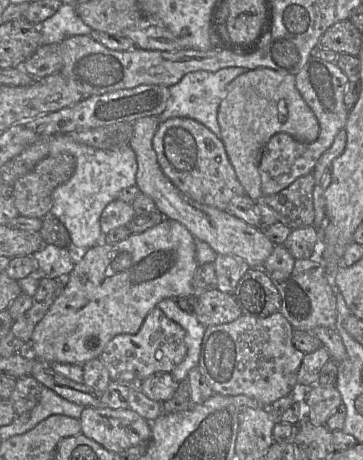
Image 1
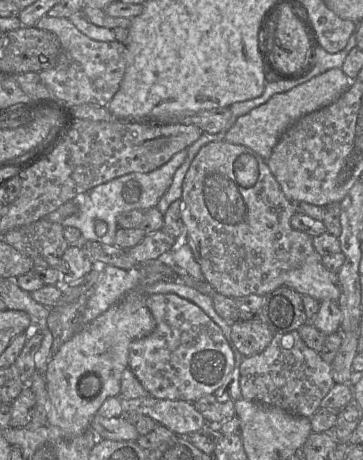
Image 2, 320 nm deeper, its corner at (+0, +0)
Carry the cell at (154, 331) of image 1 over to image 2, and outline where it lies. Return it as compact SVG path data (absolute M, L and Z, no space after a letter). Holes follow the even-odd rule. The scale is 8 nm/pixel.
M173 293L147 296L146 305L156 327L148 336L130 344L128 368L147 393L159 399L193 403L206 395L214 395L221 387L226 387L235 367L235 356L220 327L199 306Z

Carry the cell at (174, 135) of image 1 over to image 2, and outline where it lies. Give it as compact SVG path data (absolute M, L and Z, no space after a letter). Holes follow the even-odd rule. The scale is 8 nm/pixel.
M220 140L201 147L185 175L181 201L186 228L183 240L191 248L205 281L227 297L237 299L251 294L264 297L283 286L284 273L300 267L316 253L313 237L292 228L290 221L297 214L296 208L283 193L267 160L246 146Z

